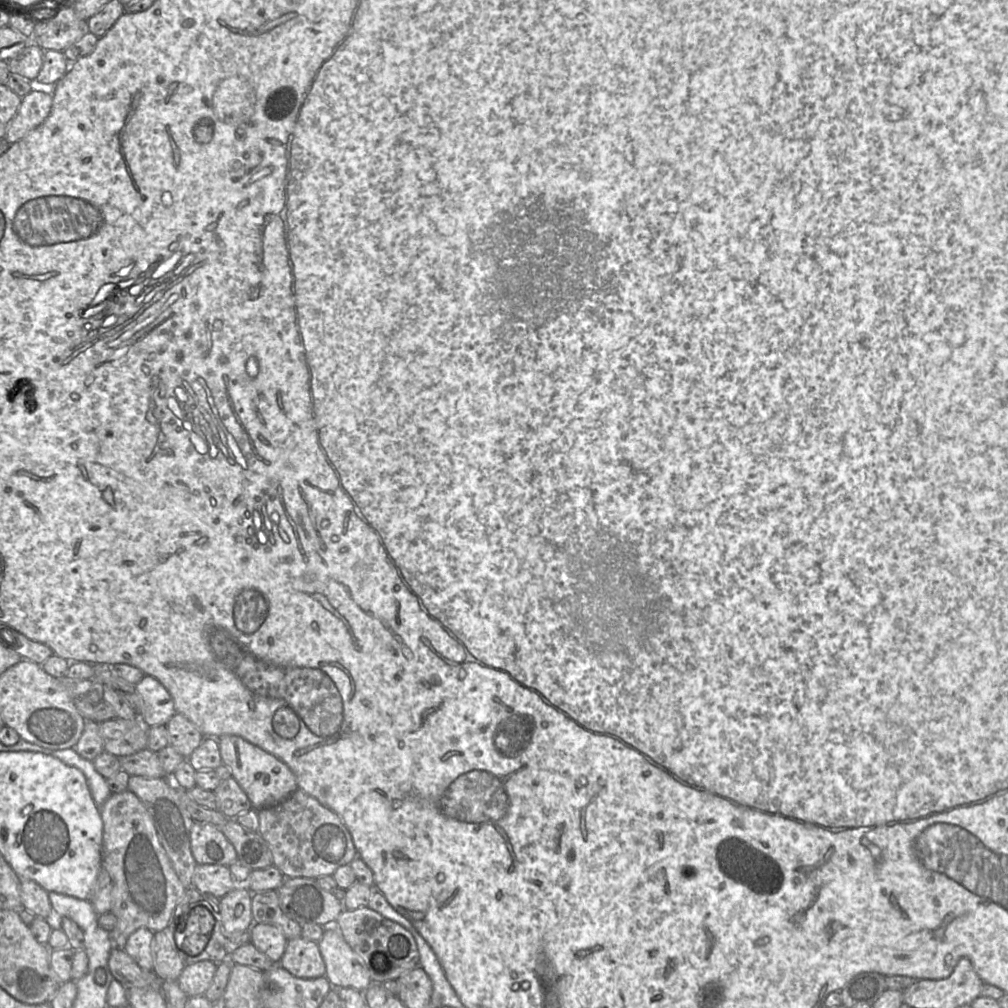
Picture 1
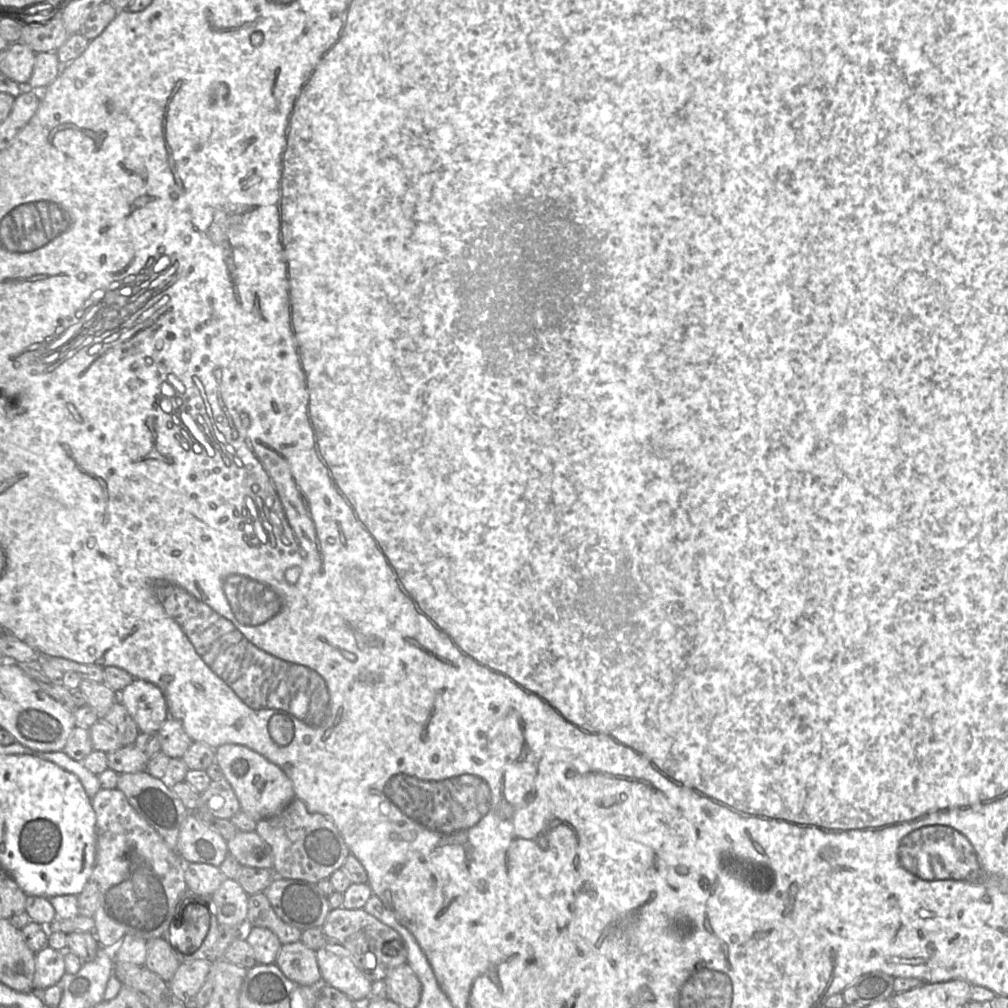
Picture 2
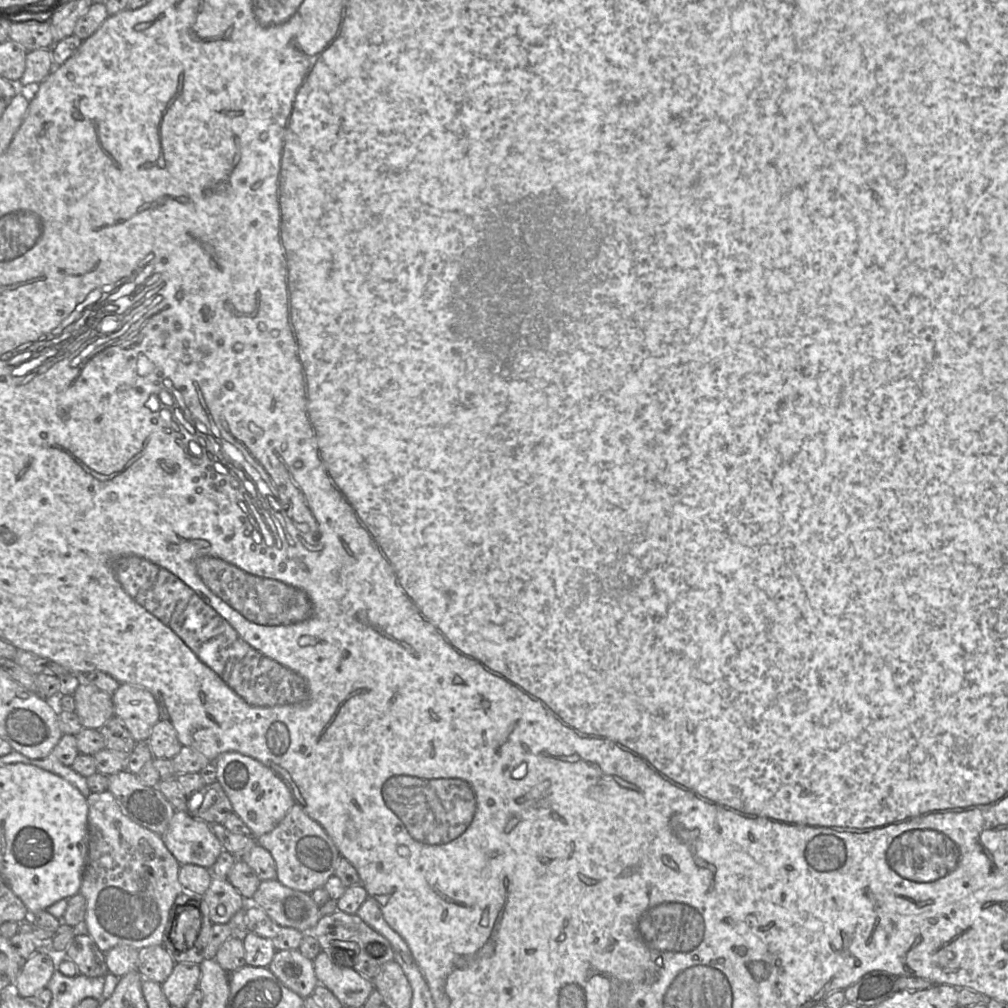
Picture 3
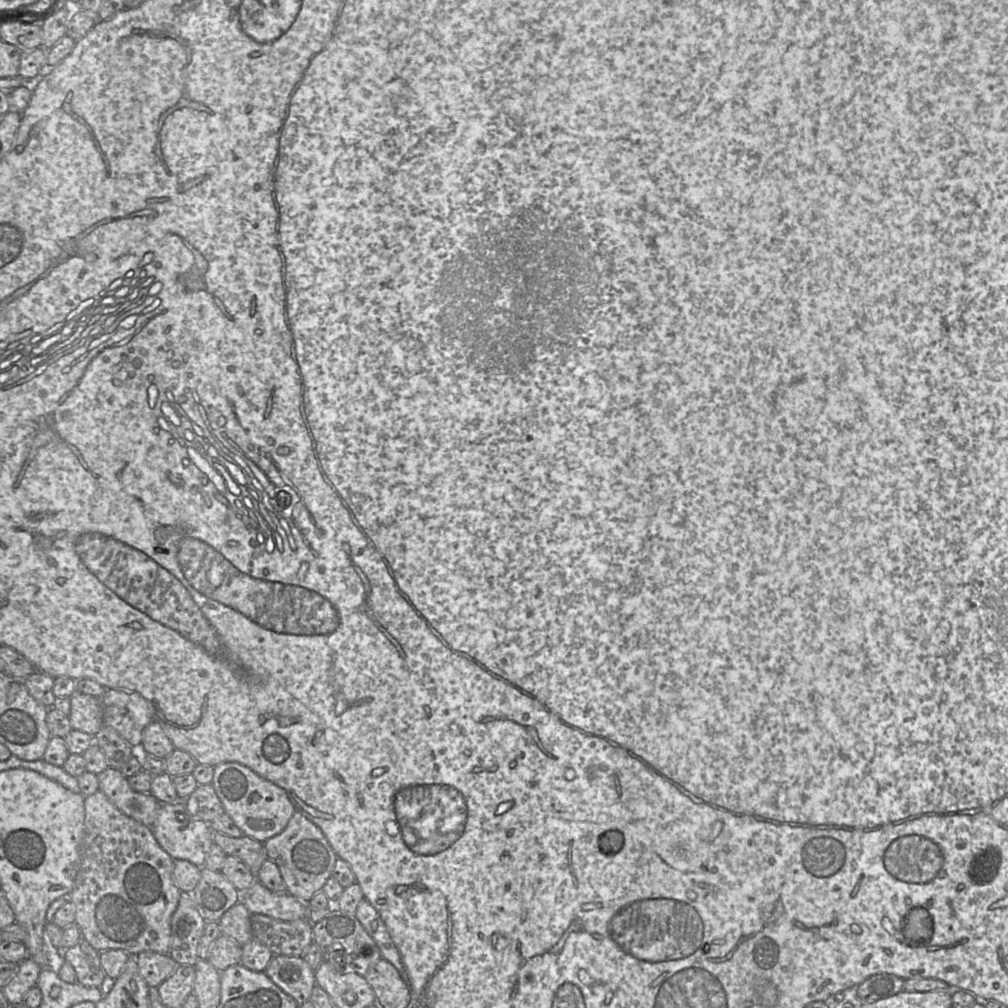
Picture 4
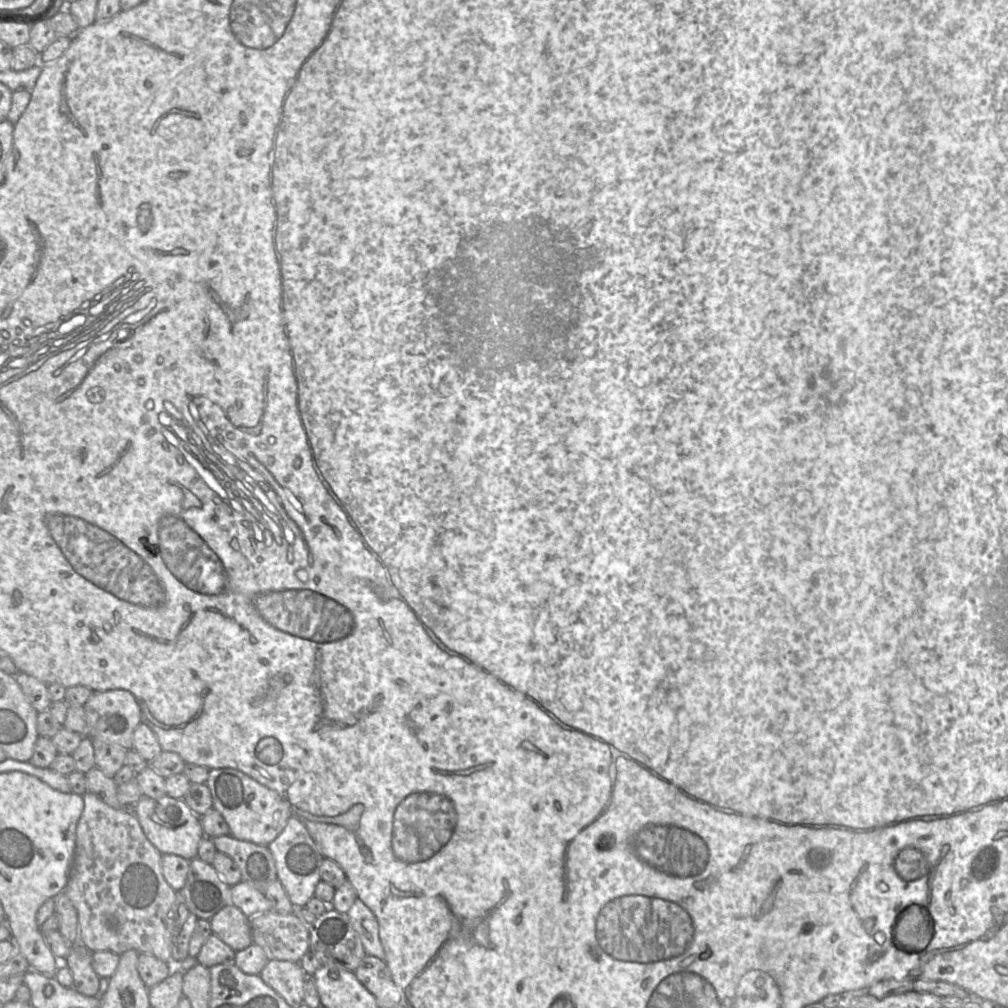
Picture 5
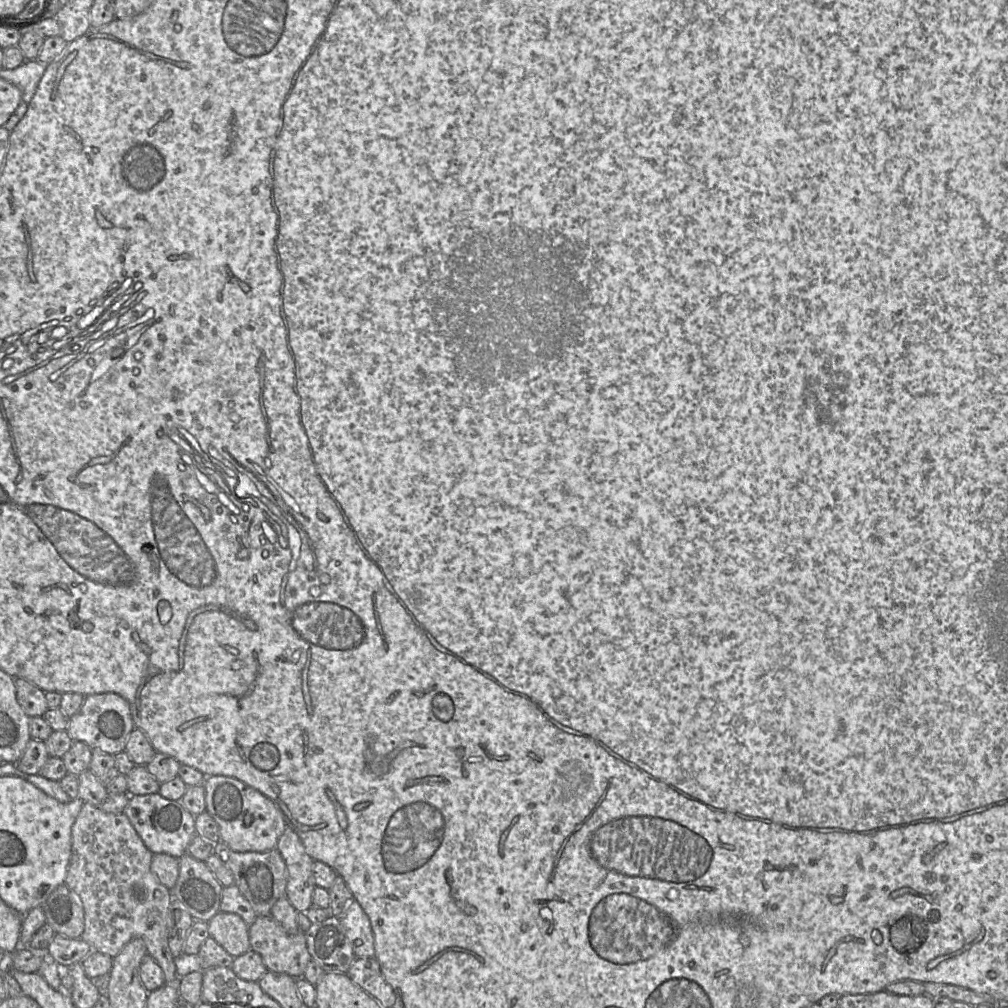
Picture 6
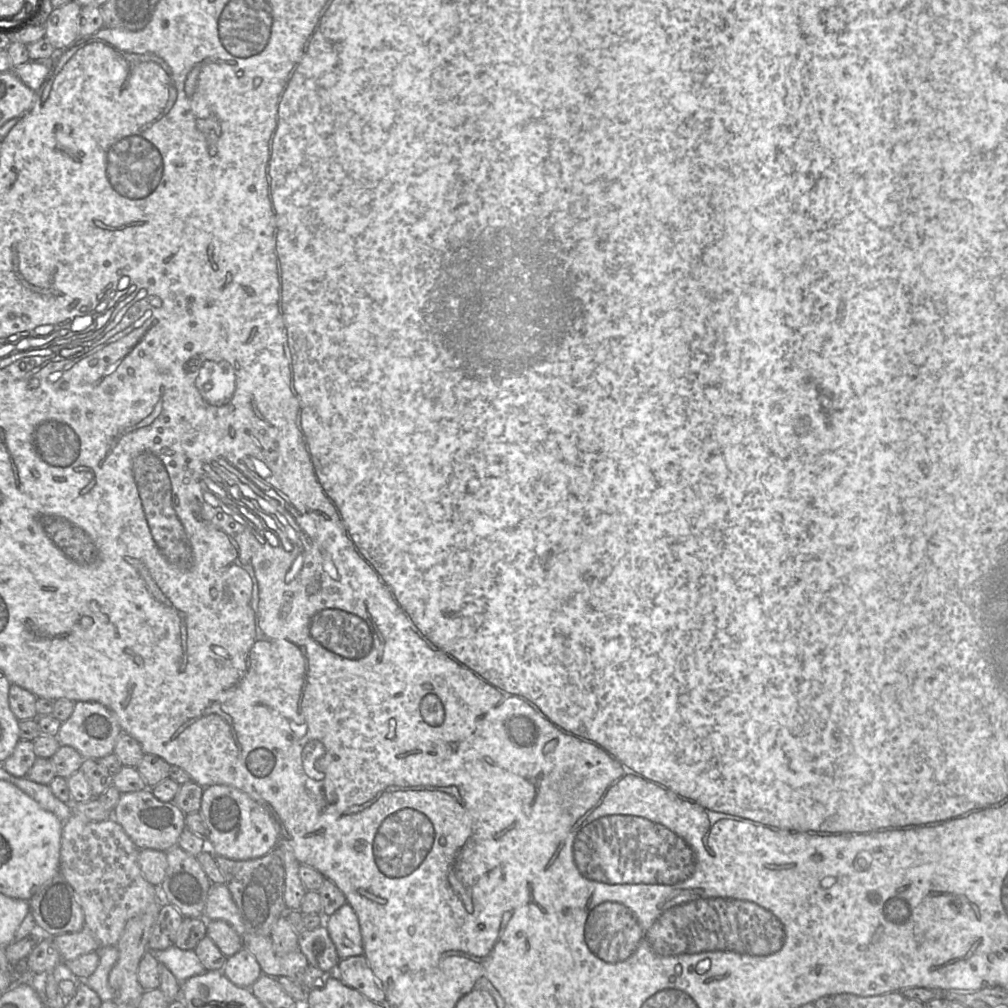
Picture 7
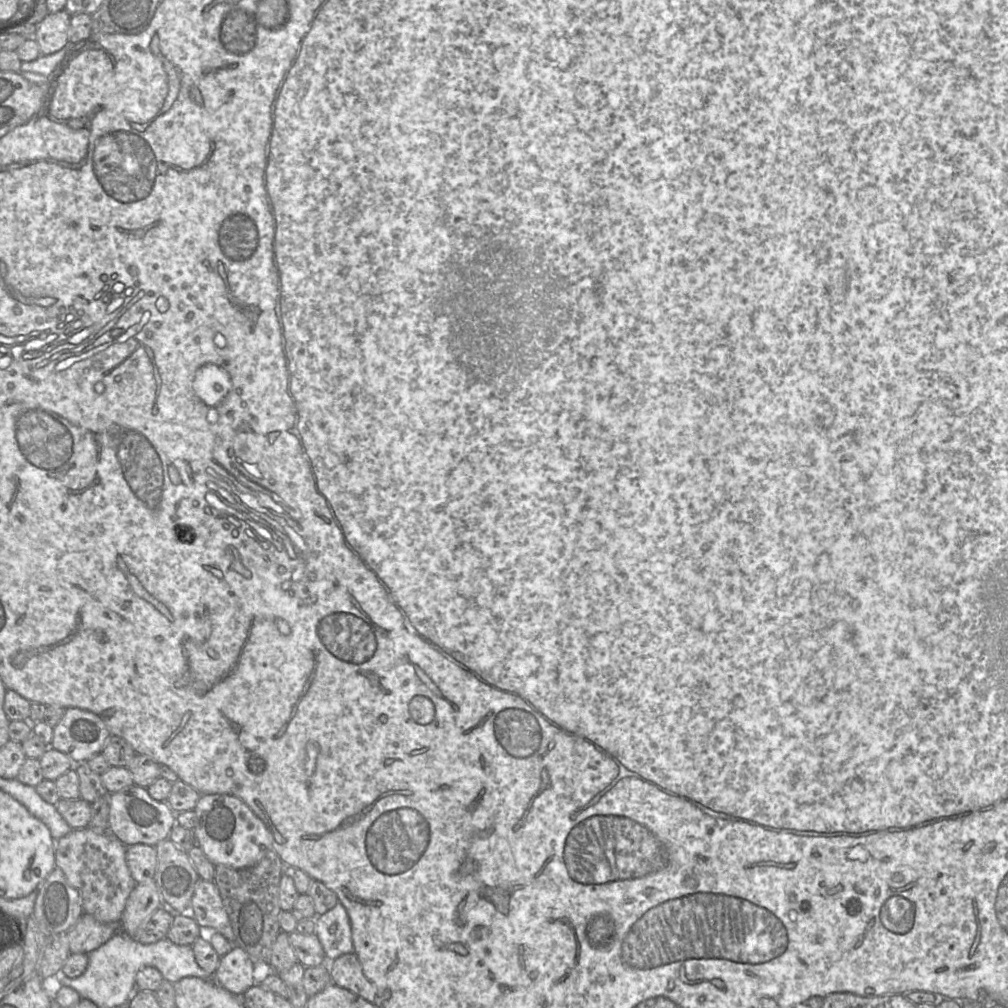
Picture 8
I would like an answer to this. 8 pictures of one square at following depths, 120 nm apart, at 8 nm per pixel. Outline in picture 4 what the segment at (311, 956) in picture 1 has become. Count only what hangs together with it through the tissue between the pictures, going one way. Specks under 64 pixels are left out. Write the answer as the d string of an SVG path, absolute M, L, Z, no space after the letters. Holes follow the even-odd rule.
M274 955L264 972L274 984L291 996L298 1006L310 1000L312 989L316 985L315 970L301 956Z

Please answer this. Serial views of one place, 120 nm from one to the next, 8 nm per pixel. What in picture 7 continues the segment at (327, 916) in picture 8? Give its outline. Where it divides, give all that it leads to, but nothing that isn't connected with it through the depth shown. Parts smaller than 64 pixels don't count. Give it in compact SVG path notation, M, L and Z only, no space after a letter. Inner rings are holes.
M348 902L325 917L324 925L340 959L364 953L358 917Z

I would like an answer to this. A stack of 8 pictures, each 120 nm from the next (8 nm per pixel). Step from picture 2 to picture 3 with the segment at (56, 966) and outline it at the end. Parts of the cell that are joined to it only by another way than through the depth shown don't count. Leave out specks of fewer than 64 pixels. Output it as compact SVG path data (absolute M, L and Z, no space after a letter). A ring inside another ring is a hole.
M36 952L24 962L12 983L12 990L22 998L31 999L47 987L54 972L52 958L46 953Z

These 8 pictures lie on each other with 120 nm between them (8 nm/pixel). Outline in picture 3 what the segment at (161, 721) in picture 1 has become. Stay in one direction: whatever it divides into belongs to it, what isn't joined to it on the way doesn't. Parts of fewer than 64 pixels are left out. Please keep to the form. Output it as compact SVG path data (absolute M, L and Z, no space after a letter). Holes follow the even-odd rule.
M122 683L112 694L114 716L119 718L133 739L137 742L147 742L153 726L160 720L160 710L155 697L146 689L131 684Z

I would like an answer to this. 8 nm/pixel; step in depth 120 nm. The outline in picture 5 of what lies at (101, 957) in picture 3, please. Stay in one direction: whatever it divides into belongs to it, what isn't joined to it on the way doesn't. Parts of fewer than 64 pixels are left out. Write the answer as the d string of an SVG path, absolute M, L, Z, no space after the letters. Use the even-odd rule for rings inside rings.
M81 943L71 945L66 961L74 979L74 989L82 995L98 997L100 977L92 967L92 952Z

